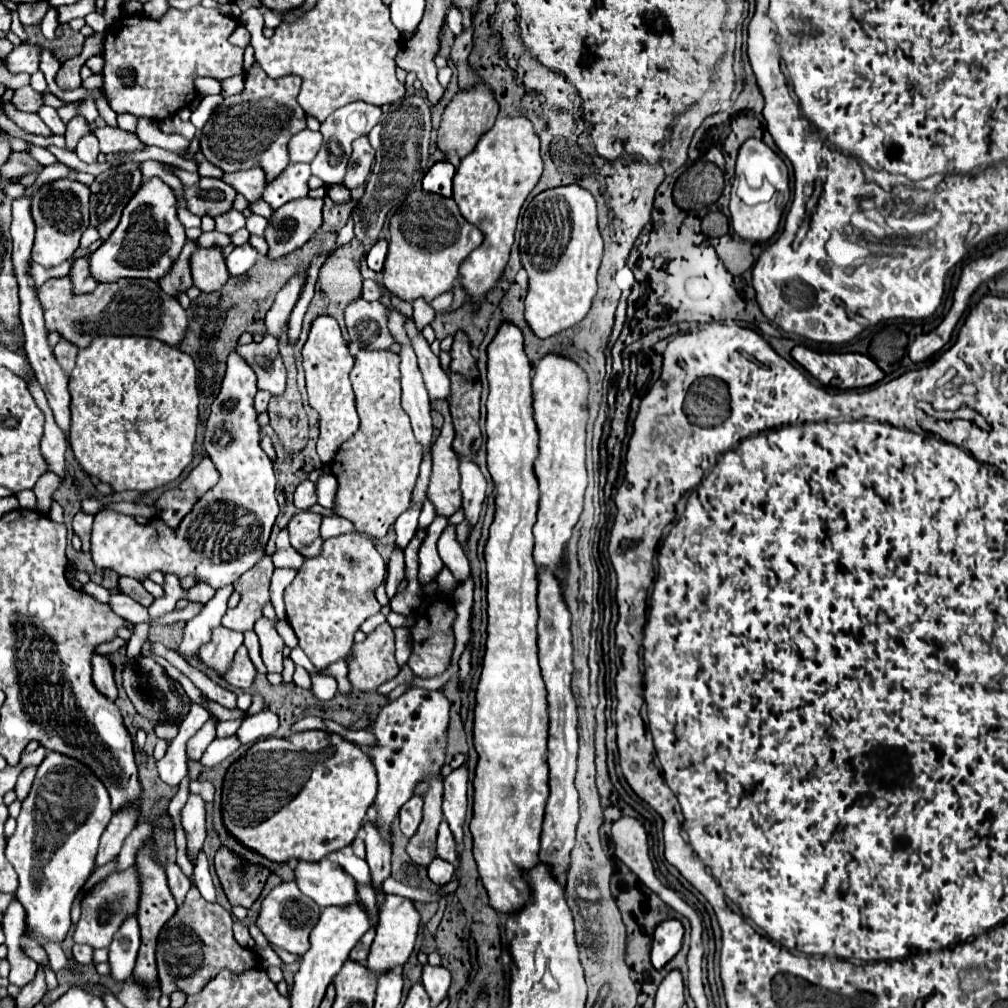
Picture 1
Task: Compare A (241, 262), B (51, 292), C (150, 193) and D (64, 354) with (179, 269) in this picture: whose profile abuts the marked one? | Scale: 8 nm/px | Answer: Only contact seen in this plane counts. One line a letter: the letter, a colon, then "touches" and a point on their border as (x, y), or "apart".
A: apart
B: touches (165, 292)
C: touches (173, 261)
D: apart

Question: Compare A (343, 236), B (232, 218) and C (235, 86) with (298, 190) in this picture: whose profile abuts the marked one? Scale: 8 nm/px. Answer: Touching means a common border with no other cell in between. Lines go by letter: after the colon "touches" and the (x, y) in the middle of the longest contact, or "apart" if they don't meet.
A: apart
B: apart
C: apart

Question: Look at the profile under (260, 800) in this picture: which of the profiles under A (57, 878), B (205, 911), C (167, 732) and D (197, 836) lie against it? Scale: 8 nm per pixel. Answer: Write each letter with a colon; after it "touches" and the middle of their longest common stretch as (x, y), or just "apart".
A: apart
B: apart
C: apart
D: apart

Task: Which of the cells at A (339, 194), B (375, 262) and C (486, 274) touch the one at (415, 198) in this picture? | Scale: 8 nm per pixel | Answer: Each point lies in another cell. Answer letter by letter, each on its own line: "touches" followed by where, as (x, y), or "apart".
A: apart
B: touches (385, 257)
C: touches (471, 224)

